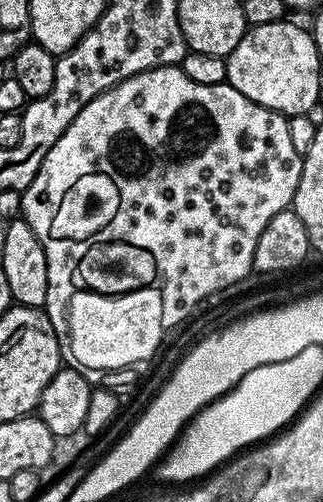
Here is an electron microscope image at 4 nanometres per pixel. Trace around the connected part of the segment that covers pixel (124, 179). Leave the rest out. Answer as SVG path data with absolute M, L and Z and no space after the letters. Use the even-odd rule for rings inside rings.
M179 65L137 73L121 81L121 85L113 85L113 89L93 97L93 101L89 101L89 105L85 105L85 109L73 117L73 125L69 125L69 129L61 133L57 145L45 153L45 161L41 161L37 177L33 177L31 184L21 193L21 218L30 225L33 233L37 233L37 241L41 241L45 249L45 261L49 269L45 310L49 321L53 321L66 366L75 367L84 373L123 371L126 367L147 363L151 358L154 360L164 346L163 338L167 331L173 330L179 322L182 324L196 310L194 307L198 303L241 282L247 274L255 271L253 253L257 253L257 241L261 241L265 225L269 225L277 213L288 210L294 204L297 185L301 181L303 156L293 149L287 121L288 116L273 109L265 109L265 105L257 105L257 101L249 101L245 93L237 93L237 89L230 87L227 82L221 85L197 85L197 81L185 77Z

